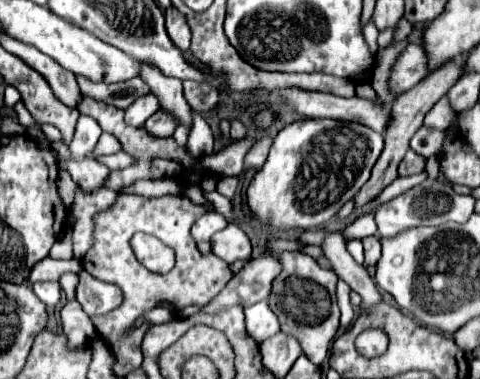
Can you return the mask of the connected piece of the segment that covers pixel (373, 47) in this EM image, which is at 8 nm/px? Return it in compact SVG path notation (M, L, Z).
M369 22L365 28L363 28L363 36L365 36L365 42L367 42L367 46L369 46L369 50L371 50L371 54L375 54L377 52L377 30L375 30L375 24L373 22Z

